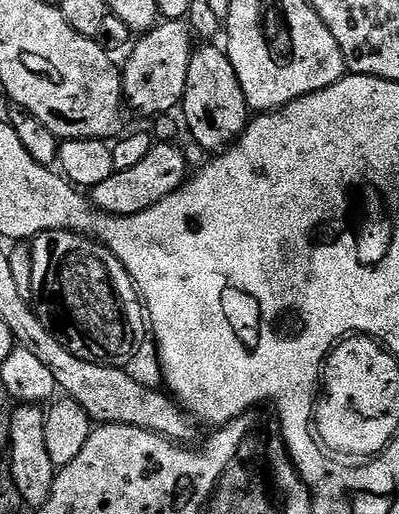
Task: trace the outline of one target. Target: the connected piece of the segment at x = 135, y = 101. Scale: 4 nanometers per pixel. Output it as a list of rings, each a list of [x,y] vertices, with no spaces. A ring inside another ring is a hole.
[[[160,21],[150,31],[145,31],[135,40],[134,46],[127,52],[128,60],[122,63],[122,78],[124,80],[124,101],[140,115],[164,115],[181,106],[186,93],[186,77],[190,69],[192,52],[194,50],[194,32],[184,21]]]

